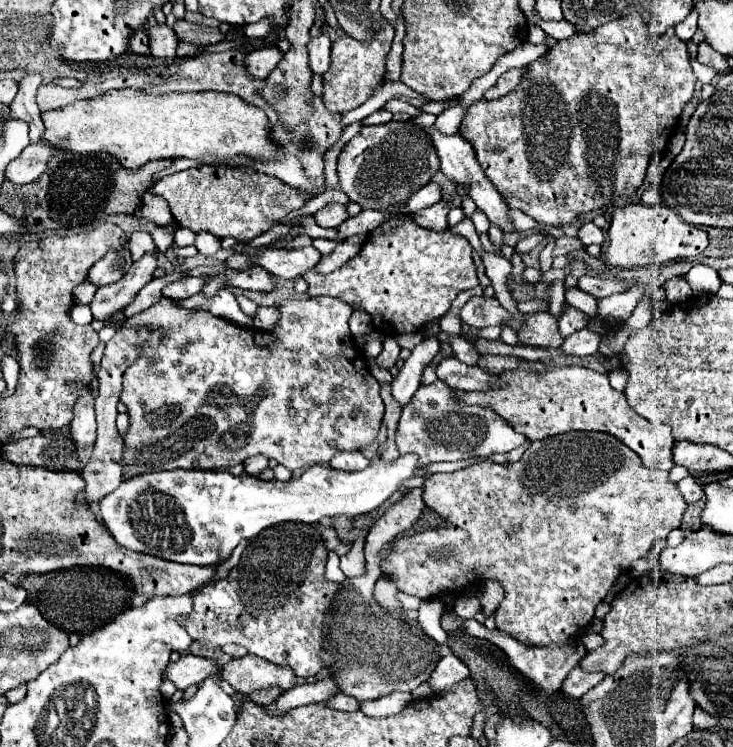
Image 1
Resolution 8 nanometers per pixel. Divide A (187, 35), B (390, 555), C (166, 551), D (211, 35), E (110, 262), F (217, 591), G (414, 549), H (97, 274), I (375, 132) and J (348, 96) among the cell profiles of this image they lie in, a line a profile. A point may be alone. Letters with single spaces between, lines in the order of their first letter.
A D
B G
C
E H
F
I
J

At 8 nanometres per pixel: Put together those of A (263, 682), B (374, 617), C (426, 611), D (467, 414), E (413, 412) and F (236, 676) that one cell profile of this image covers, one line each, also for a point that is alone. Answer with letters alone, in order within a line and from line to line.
A F
B
C
D E

